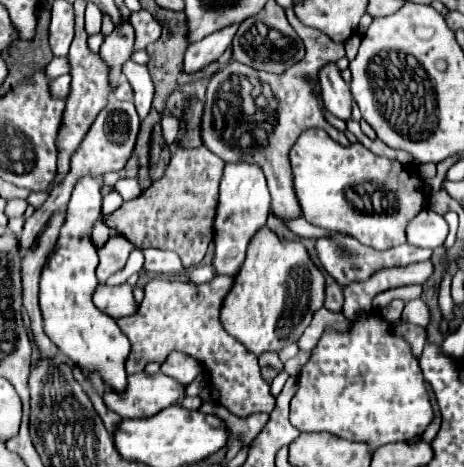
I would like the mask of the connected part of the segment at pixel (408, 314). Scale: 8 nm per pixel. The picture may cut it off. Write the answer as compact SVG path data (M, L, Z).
M419 298L411 300L404 307L402 320L426 328L430 324L430 308Z

